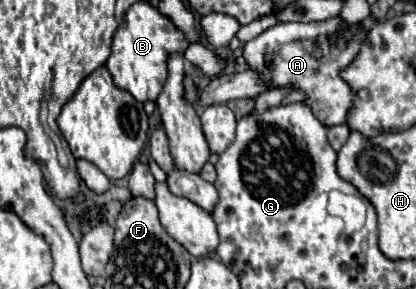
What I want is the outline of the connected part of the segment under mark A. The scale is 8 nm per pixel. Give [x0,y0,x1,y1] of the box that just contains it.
[243,16,367,128]

